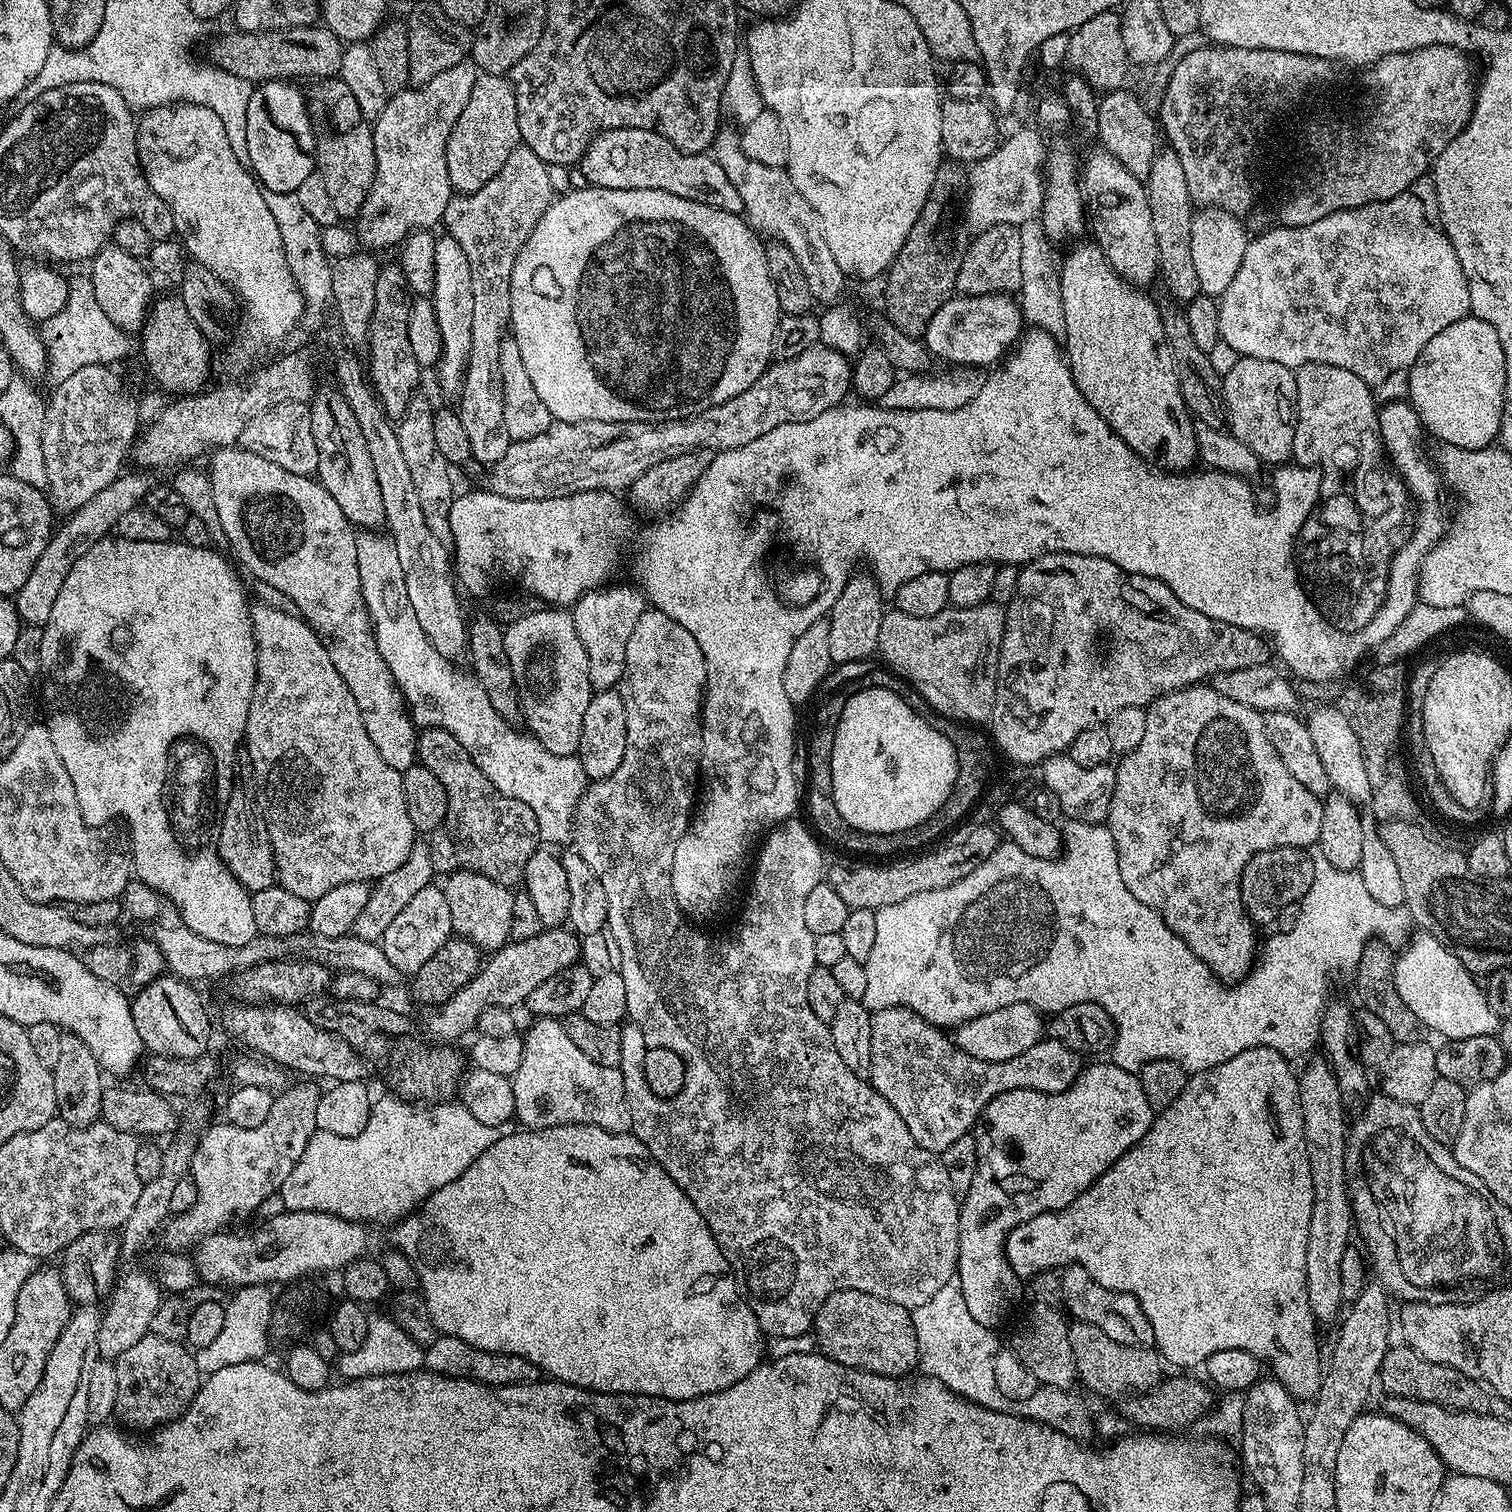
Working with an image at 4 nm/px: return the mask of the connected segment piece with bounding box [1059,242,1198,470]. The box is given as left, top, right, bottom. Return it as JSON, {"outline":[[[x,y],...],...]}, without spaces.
{"outline":[[[1087,243],[1088,244],[1078,245],[1059,265],[1060,285],[1062,286],[1062,310],[1064,311],[1062,348],[1066,353],[1068,368],[1072,371],[1074,382],[1078,386],[1078,390],[1082,390],[1086,402],[1090,402],[1090,406],[1094,406],[1094,410],[1098,410],[1098,414],[1102,414],[1102,418],[1111,426],[1114,430],[1114,434],[1118,434],[1118,438],[1122,438],[1122,442],[1126,442],[1126,446],[1130,446],[1130,450],[1134,450],[1138,455],[1145,458],[1151,458],[1153,461],[1160,460],[1156,462],[1158,462],[1159,467],[1164,470],[1191,469],[1198,460],[1196,455],[1197,425],[1194,423],[1192,413],[1188,411],[1188,407],[1184,404],[1182,390],[1178,386],[1178,378],[1176,377],[1176,371],[1172,365],[1172,355],[1170,354],[1168,343],[1164,337],[1164,331],[1162,330],[1161,309],[1159,307],[1156,308],[1155,302],[1144,293],[1147,291],[1141,290],[1135,284],[1129,284],[1124,277],[1118,275],[1116,271],[1112,269],[1110,262],[1106,258],[1106,254],[1102,254],[1102,250],[1096,243]]]}

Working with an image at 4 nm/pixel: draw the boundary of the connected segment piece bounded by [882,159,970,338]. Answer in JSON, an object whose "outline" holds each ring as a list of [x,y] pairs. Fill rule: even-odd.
{"outline":[[[945,159],[938,166],[934,174],[934,186],[922,206],[922,214],[918,222],[914,222],[902,250],[892,259],[892,265],[888,267],[886,279],[883,281],[882,306],[888,311],[885,312],[887,319],[891,320],[892,324],[898,326],[898,330],[902,330],[902,334],[907,336],[923,337],[926,326],[930,326],[930,318],[934,318],[934,314],[938,314],[941,306],[947,300],[951,300],[956,292],[958,270],[962,266],[962,258],[970,243],[969,233],[962,223],[962,213],[968,191],[968,173],[969,169],[965,165],[950,159]]]}

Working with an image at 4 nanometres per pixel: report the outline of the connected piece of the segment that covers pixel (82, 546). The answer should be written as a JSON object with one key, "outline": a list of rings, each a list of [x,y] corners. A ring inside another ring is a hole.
{"outline":[[[128,470],[119,475],[80,509],[73,511],[61,528],[59,525],[53,531],[52,537],[46,542],[46,550],[42,550],[38,562],[34,562],[34,570],[30,570],[30,578],[22,582],[22,590],[18,590],[14,597],[16,609],[25,625],[43,626],[46,623],[50,618],[50,610],[54,610],[54,601],[58,599],[58,594],[62,594],[62,582],[66,582],[66,574],[74,570],[74,562],[78,562],[78,558],[82,558],[82,554],[86,554],[94,542],[105,539],[115,529],[118,518],[126,514],[126,510],[134,510],[134,506],[145,503],[150,481],[144,477],[147,475],[143,471],[135,471]]]}

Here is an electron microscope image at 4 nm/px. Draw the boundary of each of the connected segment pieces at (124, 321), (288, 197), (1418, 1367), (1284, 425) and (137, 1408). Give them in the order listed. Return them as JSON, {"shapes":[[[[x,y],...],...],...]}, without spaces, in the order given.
{"shapes":[[[[109,243],[101,248],[95,256],[91,257],[91,264],[92,269],[87,269],[86,275],[90,282],[93,283],[95,297],[98,298],[98,303],[102,306],[103,313],[122,331],[129,334],[139,333],[148,318],[148,310],[154,299],[154,291],[152,292],[152,279],[154,279],[154,276],[146,267],[145,261],[139,256],[126,254],[126,250],[118,250],[116,244]]],[[[264,188],[266,206],[270,214],[274,214],[274,222],[278,222],[278,234],[282,234],[282,250],[286,250],[286,262],[290,266],[290,274],[294,274],[294,282],[304,299],[304,318],[302,328],[308,332],[316,332],[325,327],[324,315],[330,312],[332,304],[332,260],[322,248],[320,225],[306,214],[302,202],[298,202],[294,192],[275,192]]],[[[1400,1342],[1398,1346],[1389,1347],[1386,1358],[1382,1358],[1382,1366],[1378,1377],[1379,1387],[1385,1388],[1388,1396],[1405,1396],[1411,1400],[1425,1400],[1441,1404],[1443,1408],[1455,1408],[1458,1412],[1487,1413],[1490,1392],[1485,1385],[1471,1380],[1466,1374],[1448,1366],[1426,1362],[1407,1344]]],[[[1242,356],[1222,378],[1226,424],[1265,465],[1283,466],[1293,459],[1296,429],[1296,374],[1278,362]]],[[[151,1334],[138,1338],[138,1342],[130,1346],[130,1350],[115,1357],[114,1363],[118,1370],[118,1402],[115,1415],[118,1420],[120,1416],[119,1423],[129,1429],[155,1430],[172,1420],[177,1420],[182,1413],[188,1411],[190,1402],[194,1402],[202,1383],[202,1374],[196,1365],[196,1357],[184,1344],[166,1342],[166,1338],[158,1338]]]]}

